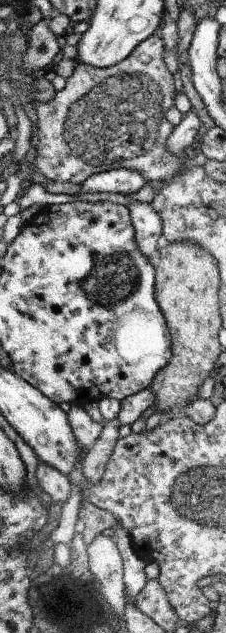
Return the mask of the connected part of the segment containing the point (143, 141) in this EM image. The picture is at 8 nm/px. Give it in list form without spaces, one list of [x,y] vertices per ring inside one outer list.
[[[157,33],[147,37],[126,59],[107,68],[90,64],[76,64],[66,86],[48,102],[33,103],[29,106],[38,130],[37,151],[32,170],[38,170],[48,180],[82,184],[88,177],[98,172],[126,168],[140,172],[148,182],[169,182],[192,163],[196,144],[188,147],[182,154],[167,150],[167,139],[174,126],[166,120],[166,111],[172,107],[179,89],[177,77],[166,68],[164,62],[165,41]]]

